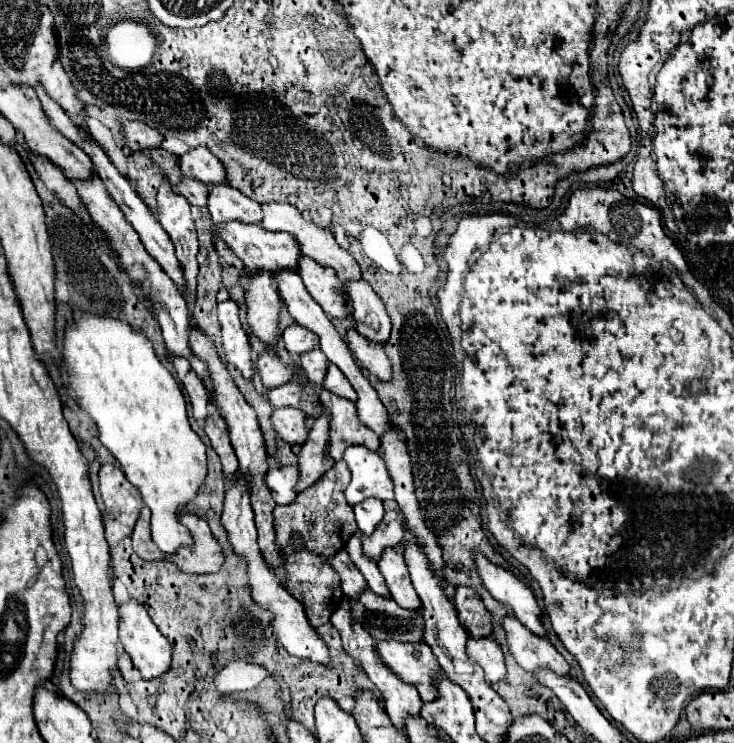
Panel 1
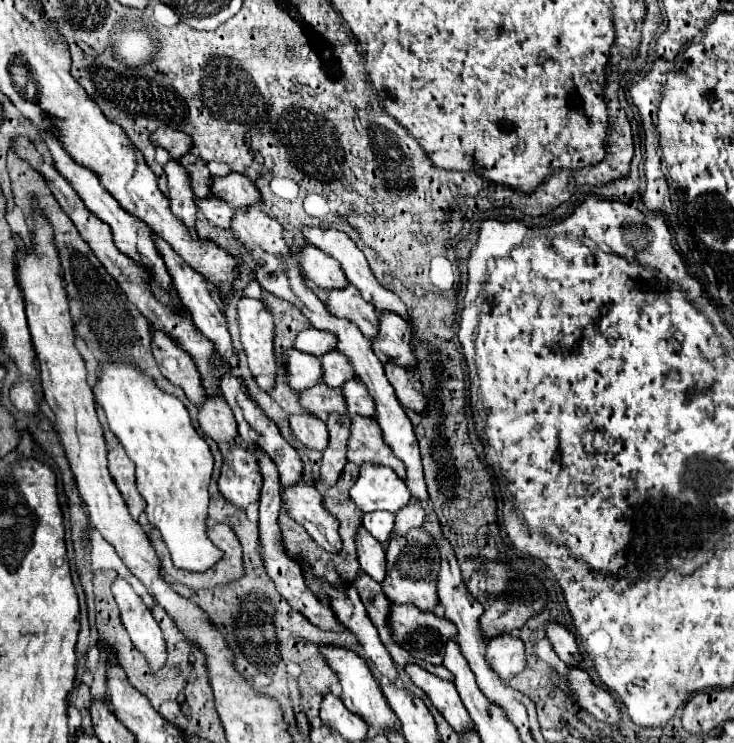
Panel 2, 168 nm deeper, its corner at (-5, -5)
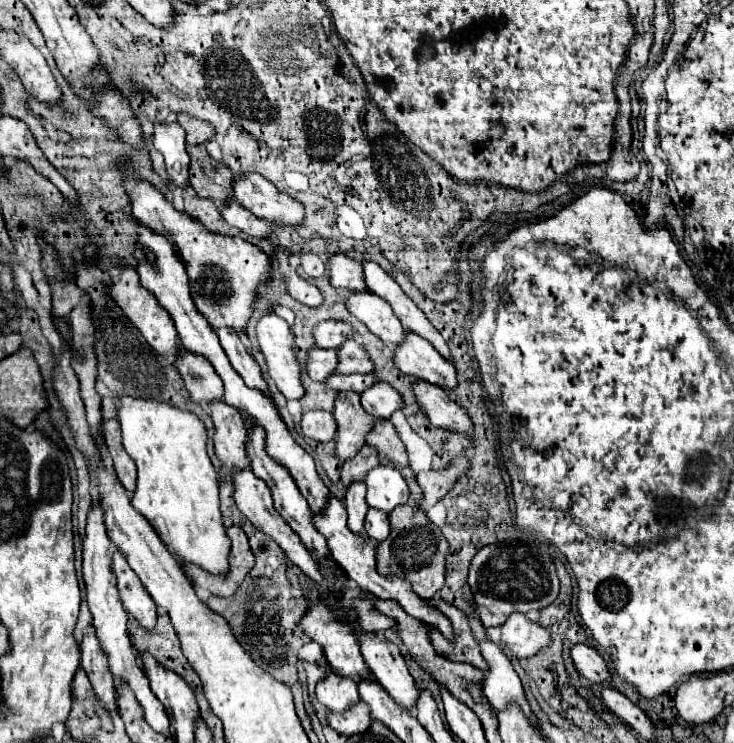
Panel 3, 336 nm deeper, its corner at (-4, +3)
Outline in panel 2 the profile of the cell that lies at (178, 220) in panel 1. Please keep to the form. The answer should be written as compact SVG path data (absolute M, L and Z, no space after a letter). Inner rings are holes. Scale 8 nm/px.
M170 159L164 165L166 177L168 177L168 189L170 189L170 207L172 213L188 227L194 231L194 223L196 223L196 203L194 203L194 193L190 187L190 179L188 173L184 171L184 167L180 167L180 163L176 159Z

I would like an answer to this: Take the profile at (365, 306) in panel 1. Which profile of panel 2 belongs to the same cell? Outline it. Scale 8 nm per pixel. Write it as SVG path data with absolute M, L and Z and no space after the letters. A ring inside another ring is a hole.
M390 311L380 313L380 331L378 337L372 339L372 349L382 363L392 361L398 367L416 369L416 355L412 355L410 339L412 327L402 317Z

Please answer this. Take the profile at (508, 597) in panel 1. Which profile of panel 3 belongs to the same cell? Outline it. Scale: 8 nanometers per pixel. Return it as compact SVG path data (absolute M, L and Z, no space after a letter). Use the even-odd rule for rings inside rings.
M583 643L571 645L571 659L575 663L577 673L587 677L591 683L597 683L597 685L609 683L607 665L605 665L601 655L593 647L583 645Z

